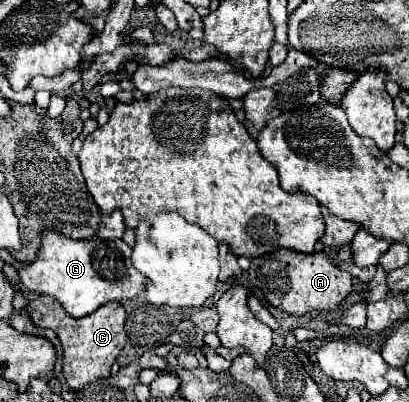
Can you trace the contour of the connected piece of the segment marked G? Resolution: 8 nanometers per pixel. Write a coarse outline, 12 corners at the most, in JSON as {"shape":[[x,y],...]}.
{"shape":[[41,233],[21,283],[85,317],[145,275],[123,239]]}

